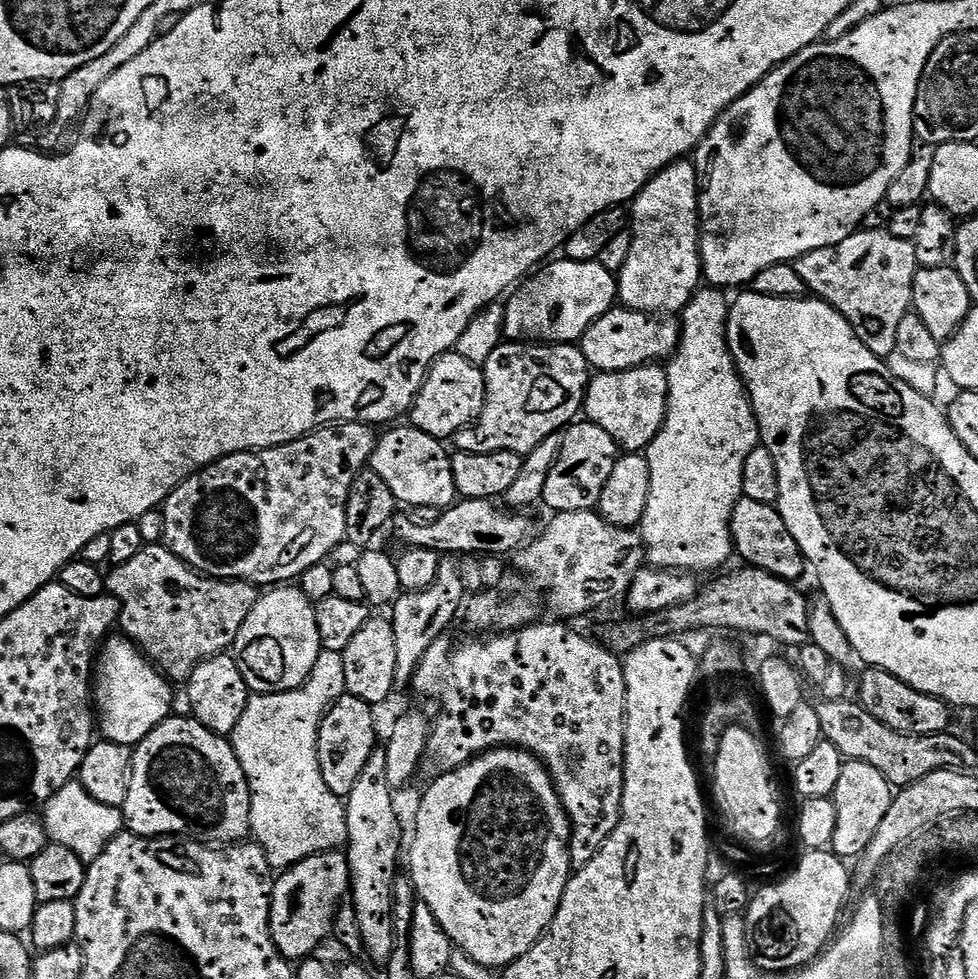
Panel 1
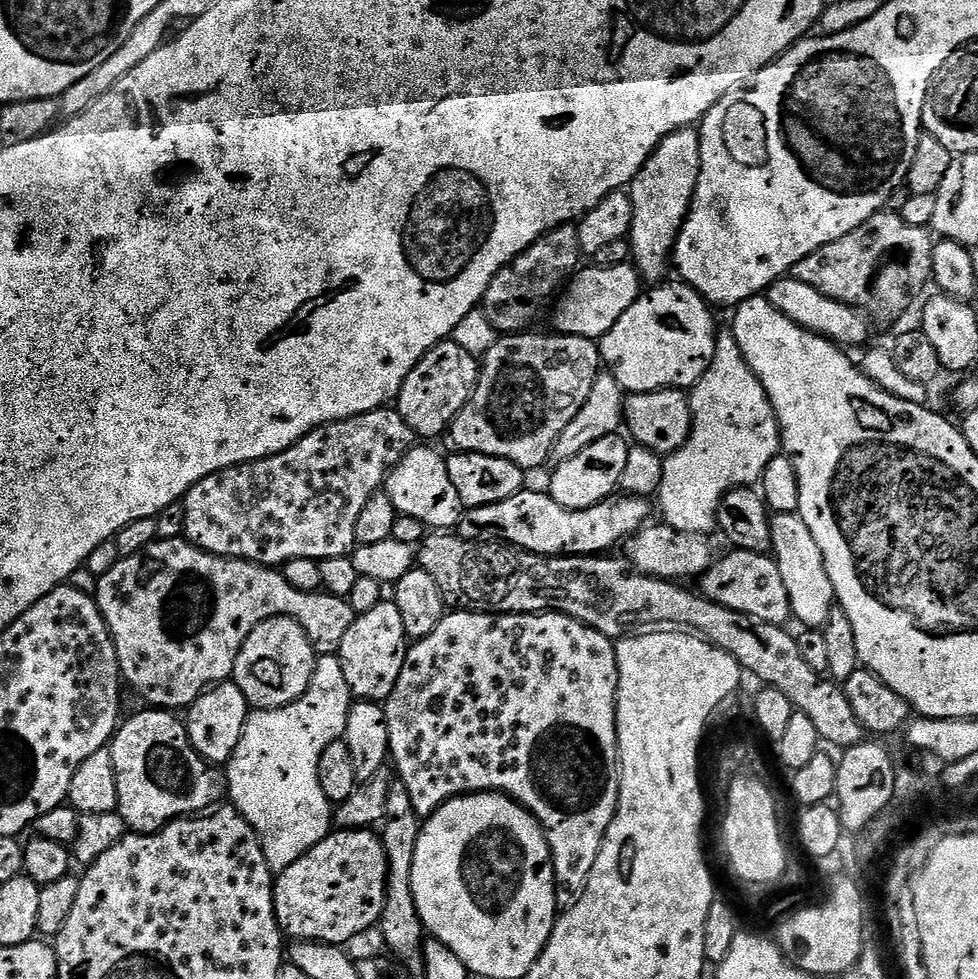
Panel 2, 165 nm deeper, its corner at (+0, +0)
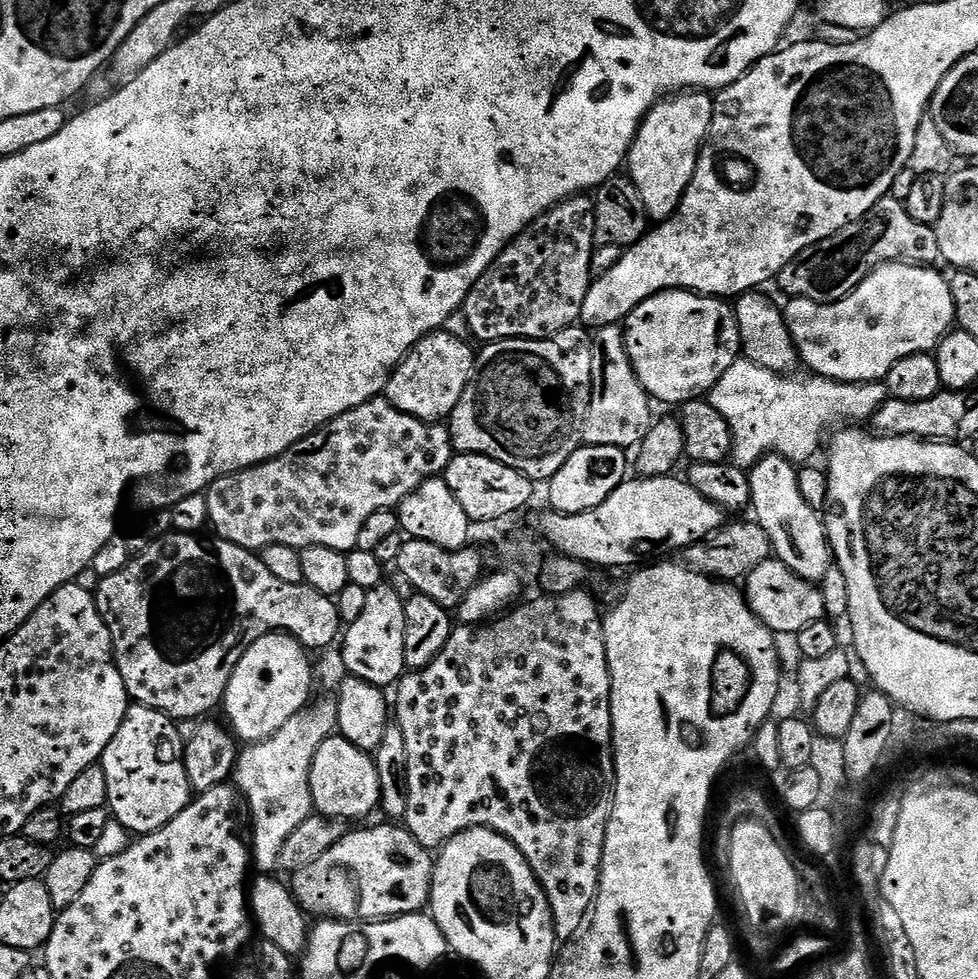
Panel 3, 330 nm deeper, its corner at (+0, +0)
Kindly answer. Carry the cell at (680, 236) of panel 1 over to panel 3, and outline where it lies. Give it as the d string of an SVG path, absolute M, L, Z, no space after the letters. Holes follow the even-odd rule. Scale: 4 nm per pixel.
M685 90L661 100L645 114L636 131L636 140L628 151L626 172L638 194L642 194L642 206L646 206L649 221L669 220L678 210L694 178L700 148L708 137L713 103L713 97L707 91Z

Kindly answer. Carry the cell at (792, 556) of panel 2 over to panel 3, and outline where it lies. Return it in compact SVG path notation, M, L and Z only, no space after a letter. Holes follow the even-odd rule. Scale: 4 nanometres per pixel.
M775 454L763 456L748 472L748 481L752 491L751 511L756 511L755 523L766 530L766 534L772 543L772 551L775 559L782 561L798 578L808 580L814 585L819 585L822 578L826 578L826 570L834 567L832 548L828 544L828 532L824 528L823 515L802 496L799 482L800 473L797 465L792 464L786 458Z

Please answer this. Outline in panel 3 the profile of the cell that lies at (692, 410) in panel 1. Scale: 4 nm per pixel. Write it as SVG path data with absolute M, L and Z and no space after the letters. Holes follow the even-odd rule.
M741 358L718 378L710 402L726 418L726 426L730 426L730 460L736 467L750 470L763 456L773 454L797 466L807 465L811 461L808 459L819 450L827 428L863 425L890 399L888 387L878 380L851 384L815 374L805 375L805 380L796 375L766 370Z

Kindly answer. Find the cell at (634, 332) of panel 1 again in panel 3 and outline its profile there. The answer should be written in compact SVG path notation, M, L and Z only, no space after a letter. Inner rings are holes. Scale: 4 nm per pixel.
M673 290L670 292L659 292L657 296L646 298L637 306L632 313L628 315L628 319L623 321L624 345L628 351L630 362L634 366L637 378L640 384L653 401L661 400L664 404L676 404L675 406L683 406L688 400L699 400L707 397L714 385L718 382L718 378L722 378L722 374L726 374L726 370L730 370L730 366L734 366L736 360L741 359L742 349L740 346L740 331L738 330L738 322L736 321L736 313L731 303L725 302L723 299L715 296L702 296L687 290Z

